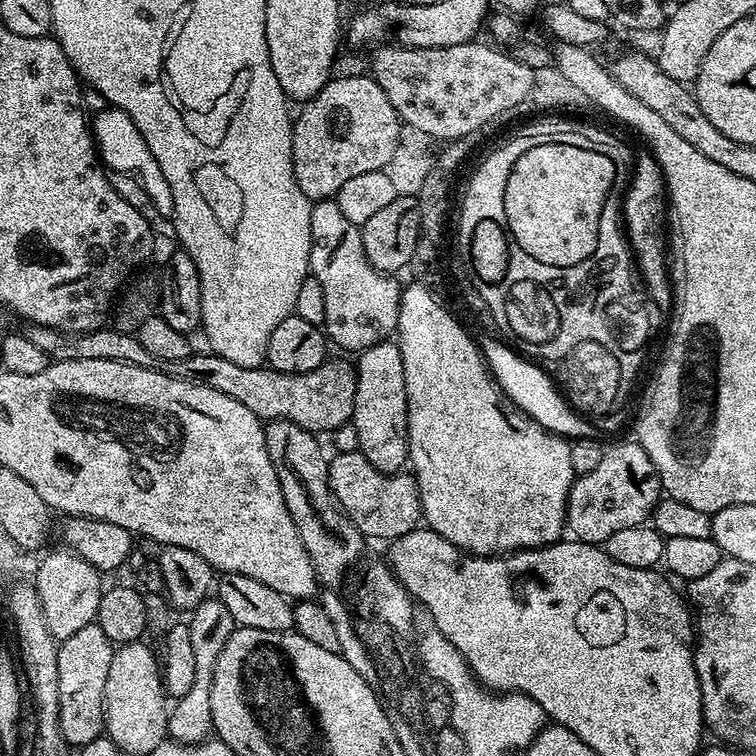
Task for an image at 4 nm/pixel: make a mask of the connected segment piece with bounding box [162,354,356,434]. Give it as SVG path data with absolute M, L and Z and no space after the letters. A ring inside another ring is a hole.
M193 354L184 360L163 362L162 371L179 380L193 380L195 384L205 384L214 390L222 390L222 394L230 394L234 402L242 402L242 406L246 406L246 410L254 413L261 422L289 420L313 434L332 434L352 419L356 369L351 363L328 358L314 370L290 376L267 366L243 368L234 366L234 362L226 362L221 356L207 355Z

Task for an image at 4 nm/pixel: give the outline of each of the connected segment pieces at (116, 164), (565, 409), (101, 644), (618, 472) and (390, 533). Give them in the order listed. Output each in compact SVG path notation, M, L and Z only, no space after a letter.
M111 106L104 107L96 116L93 115L90 130L93 134L93 141L97 147L97 153L101 163L107 169L116 170L118 173L126 174L132 180L142 186L154 202L155 208L160 214L171 217L173 212L173 195L166 178L163 177L162 168L157 159L154 158L146 146L146 140L142 138L141 131L121 108Z
M481 335L478 343L488 371L495 378L496 383L532 420L538 421L548 432L552 432L568 440L595 439L597 437L598 431L593 426L593 423L572 408L557 388L553 377L551 380L540 369L543 367L540 367L531 359L520 355L511 345L508 345L495 335Z
M96 622L82 626L75 634L58 644L58 722L60 738L65 745L79 746L94 742L104 732L104 695L106 674L114 645Z
M628 438L625 444L604 448L602 462L590 474L577 476L568 495L568 509L564 515L566 532L583 544L603 545L610 534L645 523L662 499L660 475L654 470L646 450Z
M360 451L336 452L329 459L328 489L332 491L332 498L336 501L340 511L366 538L372 539L373 536L376 540L391 542L397 540L402 534L410 534L410 530L414 530L421 523L420 495L415 476L404 470L395 474L374 470L374 466L370 466L370 462L366 462L366 458Z

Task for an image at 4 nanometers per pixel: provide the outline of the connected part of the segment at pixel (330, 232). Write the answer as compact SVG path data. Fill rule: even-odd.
M335 199L318 200L313 203L310 214L310 234L312 235L312 249L308 263L310 274L322 282L322 295L326 297L326 318L322 325L327 339L333 345L345 348L348 352L359 354L370 346L389 339L396 331L398 310L400 309L401 285L396 285L391 275L382 273L366 258L362 246L360 228L342 210L338 210Z

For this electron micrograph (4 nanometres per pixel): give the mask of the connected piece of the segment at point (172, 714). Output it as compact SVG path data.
M209 596L192 610L187 626L194 650L194 686L190 686L190 690L186 690L186 694L182 694L171 705L168 714L168 736L177 744L201 744L213 735L210 686L214 678L214 662L218 662L218 654L222 654L222 646L226 646L226 638L230 638L236 625L219 598Z

